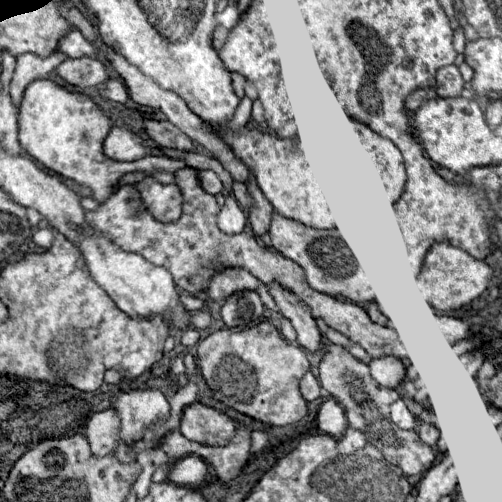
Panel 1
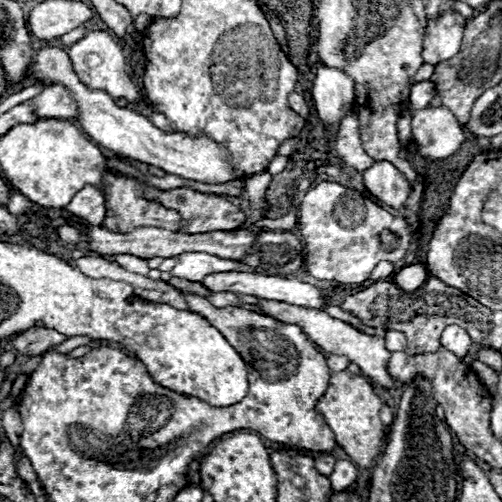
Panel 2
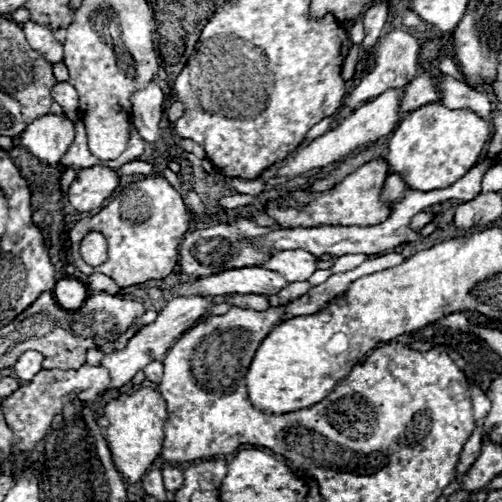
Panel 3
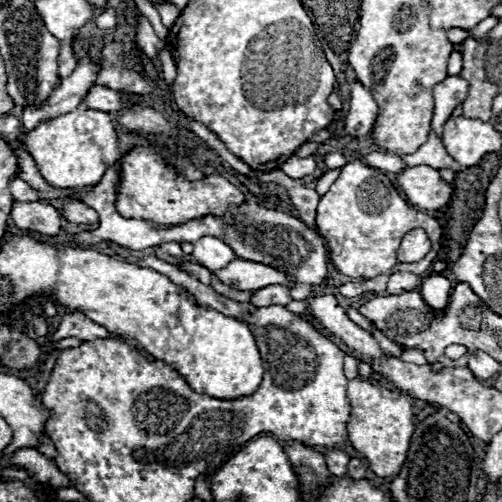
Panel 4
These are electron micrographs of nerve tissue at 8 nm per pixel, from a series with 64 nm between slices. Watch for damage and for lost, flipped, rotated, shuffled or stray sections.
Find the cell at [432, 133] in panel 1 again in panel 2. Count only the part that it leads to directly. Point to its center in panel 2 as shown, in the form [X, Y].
[240, 472]

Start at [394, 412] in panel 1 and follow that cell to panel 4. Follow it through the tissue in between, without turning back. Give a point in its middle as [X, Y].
[484, 368]

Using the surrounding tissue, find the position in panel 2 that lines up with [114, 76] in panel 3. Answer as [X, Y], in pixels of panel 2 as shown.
[365, 70]

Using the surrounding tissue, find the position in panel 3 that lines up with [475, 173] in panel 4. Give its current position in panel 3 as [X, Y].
[39, 174]

